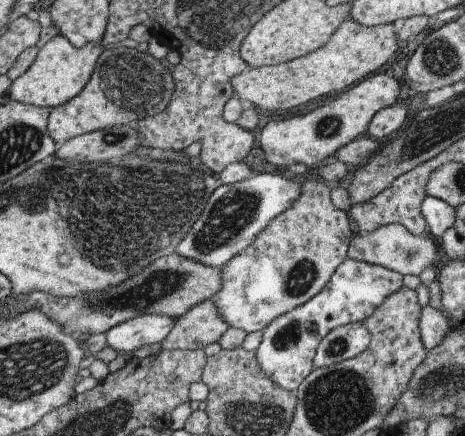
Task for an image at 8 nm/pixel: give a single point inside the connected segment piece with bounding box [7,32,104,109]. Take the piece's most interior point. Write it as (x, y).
(60, 71)

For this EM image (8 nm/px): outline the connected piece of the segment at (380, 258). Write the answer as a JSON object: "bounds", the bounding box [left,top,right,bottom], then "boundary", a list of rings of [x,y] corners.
{"bounds":[348,224,437,276],"boundary":[[[388,224],[368,234],[354,235],[348,247],[348,259],[380,265],[402,275],[420,276],[426,268],[437,268],[436,256],[436,246],[427,234],[414,236],[402,224]]]}

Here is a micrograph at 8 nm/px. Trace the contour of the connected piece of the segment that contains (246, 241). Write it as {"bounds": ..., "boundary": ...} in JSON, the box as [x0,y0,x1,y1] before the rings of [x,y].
{"bounds":[175,171,302,268],"boundary":[[[283,171],[256,172],[246,180],[221,184],[210,195],[196,224],[176,246],[175,254],[212,268],[226,264],[228,260],[244,252],[276,216],[286,212],[298,200],[302,184],[290,179],[290,175]]]}

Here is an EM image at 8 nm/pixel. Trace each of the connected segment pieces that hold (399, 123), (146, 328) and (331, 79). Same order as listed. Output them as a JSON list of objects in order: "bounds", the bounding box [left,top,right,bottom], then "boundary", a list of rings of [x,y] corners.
[{"bounds":[367,98,408,139],"boundary":[[[408,98],[405,101],[398,101],[388,108],[383,108],[375,114],[368,126],[367,133],[373,139],[386,138],[392,132],[400,130],[406,122],[408,114]]]},{"bounds":[107,314,176,354],"boundary":[[[140,314],[108,330],[107,344],[120,354],[162,342],[170,334],[176,318],[162,314]]]},{"bounds":[230,18,398,114],"boundary":[[[348,18],[322,48],[284,64],[250,68],[232,77],[230,84],[234,97],[245,105],[258,107],[270,114],[278,110],[292,110],[320,96],[340,92],[376,73],[390,60],[393,61],[397,48],[398,35],[392,23],[366,28]]]}]

